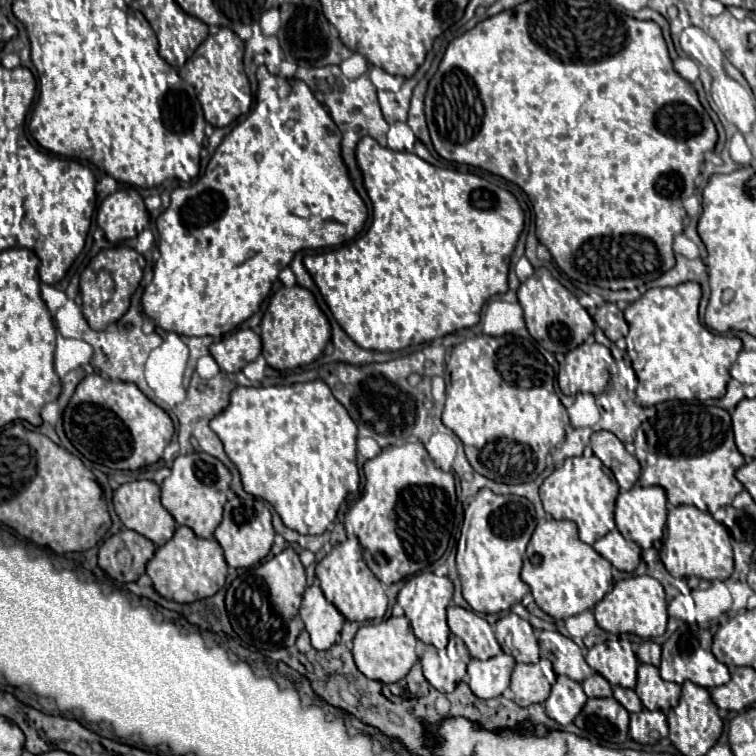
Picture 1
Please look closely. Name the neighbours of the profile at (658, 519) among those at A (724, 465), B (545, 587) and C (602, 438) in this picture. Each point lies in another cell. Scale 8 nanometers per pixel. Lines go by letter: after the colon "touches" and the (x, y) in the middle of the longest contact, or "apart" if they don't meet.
A: touches (660, 488)
B: apart
C: touches (629, 488)

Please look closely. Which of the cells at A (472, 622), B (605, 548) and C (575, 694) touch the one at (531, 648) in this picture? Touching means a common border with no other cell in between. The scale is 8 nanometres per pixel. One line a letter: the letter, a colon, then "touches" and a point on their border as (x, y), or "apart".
A: touches (498, 640)
B: apart
C: apart

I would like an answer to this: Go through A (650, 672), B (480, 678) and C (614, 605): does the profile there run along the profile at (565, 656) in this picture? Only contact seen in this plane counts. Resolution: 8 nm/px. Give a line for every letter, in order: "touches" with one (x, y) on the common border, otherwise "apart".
A: apart
B: apart
C: apart

